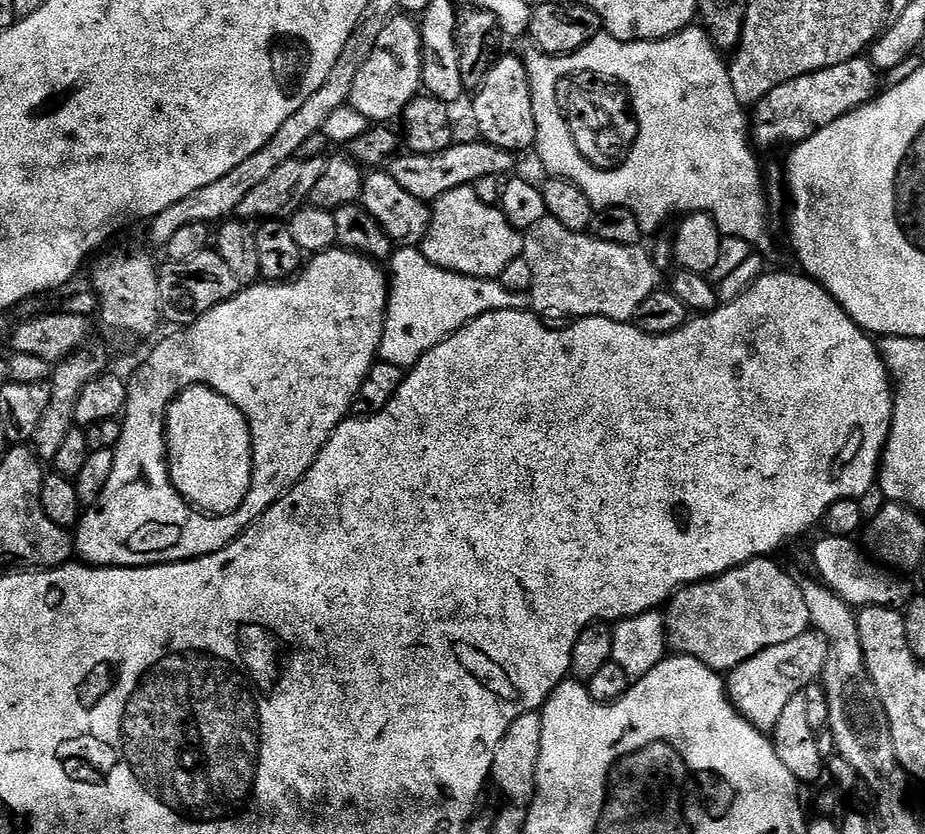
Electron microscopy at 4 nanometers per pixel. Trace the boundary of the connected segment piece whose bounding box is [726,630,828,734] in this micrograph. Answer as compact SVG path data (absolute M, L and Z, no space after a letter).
M815 630L804 632L798 638L790 638L790 642L770 646L727 673L728 698L737 712L748 719L759 732L770 734L778 726L778 718L782 715L786 702L801 695L805 688L821 679L827 653L827 640Z

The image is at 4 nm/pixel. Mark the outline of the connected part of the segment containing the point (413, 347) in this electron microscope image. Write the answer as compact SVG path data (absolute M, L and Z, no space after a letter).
M397 247L392 253L390 267L388 313L384 319L379 359L405 370L412 369L427 352L434 350L434 346L482 314L511 308L524 310L530 304L525 293L506 290L499 279L468 277L439 268L423 255L419 247Z

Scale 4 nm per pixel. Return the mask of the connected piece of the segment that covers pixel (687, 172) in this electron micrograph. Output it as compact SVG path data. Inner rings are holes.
M689 26L683 28L681 32L676 32L673 36L668 36L664 40L639 40L638 42L622 42L618 38L601 34L594 37L590 42L586 42L586 46L582 46L576 52L571 52L569 56L548 56L539 50L531 50L532 52L523 53L522 59L524 68L528 72L530 78L530 90L532 91L532 101L534 102L534 122L538 122L538 134L536 135L535 155L540 155L540 164L548 171L549 177L560 176L563 180L574 182L574 186L578 186L586 194L586 198L590 198L593 209L602 208L625 208L634 214L634 218L638 218L641 233L656 232L668 220L668 215L677 208L680 214L689 214L694 212L704 212L706 215L712 216L714 222L717 223L718 230L724 238L733 236L736 240L741 240L744 244L753 244L756 248L768 248L772 244L772 240L768 237L768 207L770 201L766 195L766 180L760 176L760 164L756 161L757 153L754 151L753 145L750 143L750 120L746 115L745 105L738 102L738 94L734 94L734 86L730 82L730 74L728 73L728 64L719 48L712 43L712 40L700 26ZM572 69L588 70L592 72L592 76L602 80L602 74L610 74L610 76L618 76L620 80L628 82L632 87L632 94L636 98L636 104L639 109L642 129L640 134L636 134L634 138L630 138L630 142L626 142L626 156L628 156L628 164L626 168L620 172L601 172L584 165L580 155L577 155L576 148L572 147L572 141L569 140L568 130L564 126L564 120L560 119L559 112L556 111L556 103L553 99L557 77L564 76L564 73L572 72Z

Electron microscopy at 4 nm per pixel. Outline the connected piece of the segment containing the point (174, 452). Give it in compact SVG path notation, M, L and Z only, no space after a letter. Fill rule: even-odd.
M204 385L186 389L168 407L165 416L165 440L172 485L189 504L207 515L216 516L232 513L242 504L252 481L252 439L245 416L229 399Z

